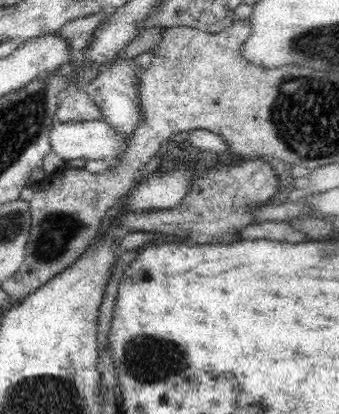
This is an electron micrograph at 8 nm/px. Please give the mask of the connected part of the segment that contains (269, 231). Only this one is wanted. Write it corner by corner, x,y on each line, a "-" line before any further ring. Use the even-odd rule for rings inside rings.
289,221
263,222
247,226
239,232
237,240
275,240
297,244
305,241
305,237
294,228

